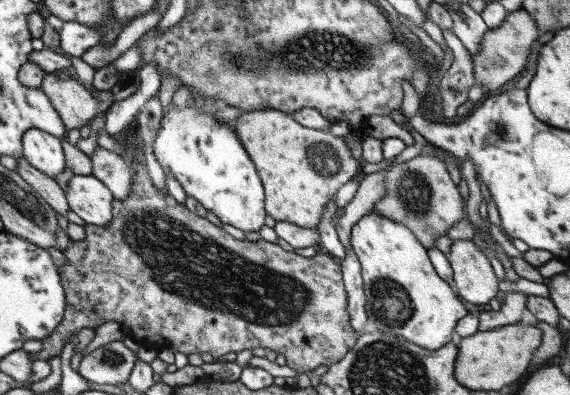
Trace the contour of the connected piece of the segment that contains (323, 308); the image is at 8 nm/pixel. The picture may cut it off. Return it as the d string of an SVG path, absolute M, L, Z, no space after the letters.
M128 158L126 162L132 168L132 194L124 200L124 202L112 202L112 222L110 228L96 228L96 226L86 226L86 240L82 242L72 242L64 256L66 256L66 264L58 268L60 272L60 282L64 286L64 296L66 296L66 310L64 310L64 320L60 322L60 326L46 338L44 348L40 354L30 354L32 362L34 360L50 360L54 356L60 354L62 344L68 340L70 332L78 332L82 328L94 328L106 322L118 322L128 334L132 334L132 338L136 338L136 342L140 342L142 346L150 346L150 348L172 348L176 352L184 352L188 354L200 354L200 352L208 352L212 354L212 358L224 358L226 354L234 352L242 352L242 350L252 350L256 346L264 348L264 350L274 350L276 354L282 354L286 360L286 366L296 370L298 374L308 374L314 372L318 366L332 366L334 362L340 362L348 350L354 346L354 342L360 338L360 334L354 330L354 326L350 324L350 316L348 316L348 296L346 296L346 288L342 282L342 272L340 272L340 264L334 264L330 260L330 256L324 254L316 254L312 258L302 258L294 252L282 252L276 244L268 244L264 240L258 242L248 242L248 240L236 240L230 234L226 234L222 228L212 226L206 218L194 216L192 212L186 210L186 206L180 206L174 202L172 196L162 196L148 180L148 172L146 166L136 160L136 158Z

